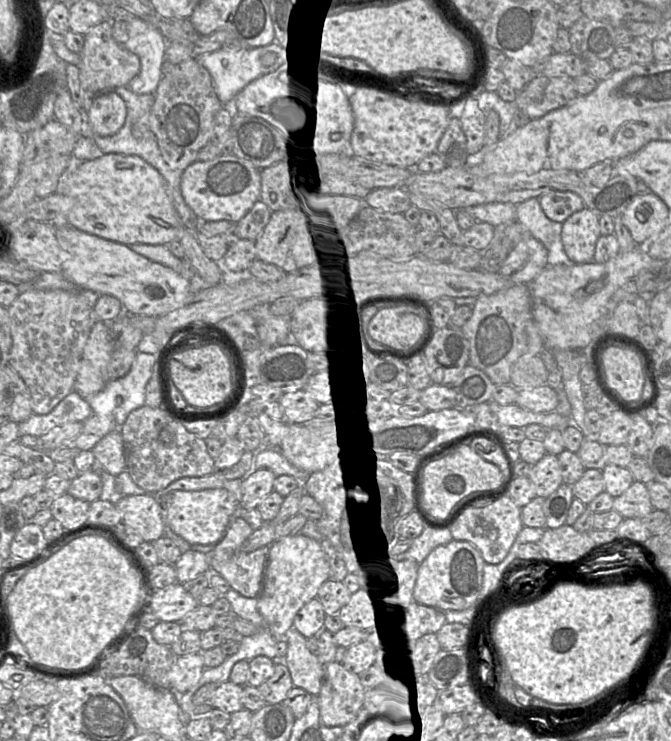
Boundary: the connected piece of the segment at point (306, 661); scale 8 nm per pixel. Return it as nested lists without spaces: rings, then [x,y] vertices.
[[[293,627],[286,633],[285,665],[294,687],[317,696],[324,681],[325,665],[306,646],[306,638]]]

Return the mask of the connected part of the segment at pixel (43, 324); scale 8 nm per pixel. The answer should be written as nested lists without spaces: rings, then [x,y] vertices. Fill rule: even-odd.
[[[28,290],[21,291],[7,309],[12,337],[8,364],[20,375],[29,389],[32,413],[36,415],[48,414],[74,390],[84,346],[97,321],[93,307],[82,296],[69,291]]]

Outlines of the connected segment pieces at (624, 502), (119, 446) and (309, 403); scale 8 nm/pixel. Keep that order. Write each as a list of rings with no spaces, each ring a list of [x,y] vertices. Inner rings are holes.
[[[634,481],[623,494],[614,497],[612,509],[623,518],[645,518],[654,509],[647,485]]]
[[[115,428],[103,437],[92,449],[97,466],[112,475],[126,470],[123,438],[119,428]]]
[[[303,389],[283,393],[279,403],[283,409],[285,421],[300,425],[311,423],[319,406]]]

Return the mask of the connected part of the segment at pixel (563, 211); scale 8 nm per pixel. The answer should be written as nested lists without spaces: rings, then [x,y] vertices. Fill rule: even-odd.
[[[547,191],[539,196],[538,200],[545,215],[550,220],[560,223],[585,208],[583,199],[572,191]]]

